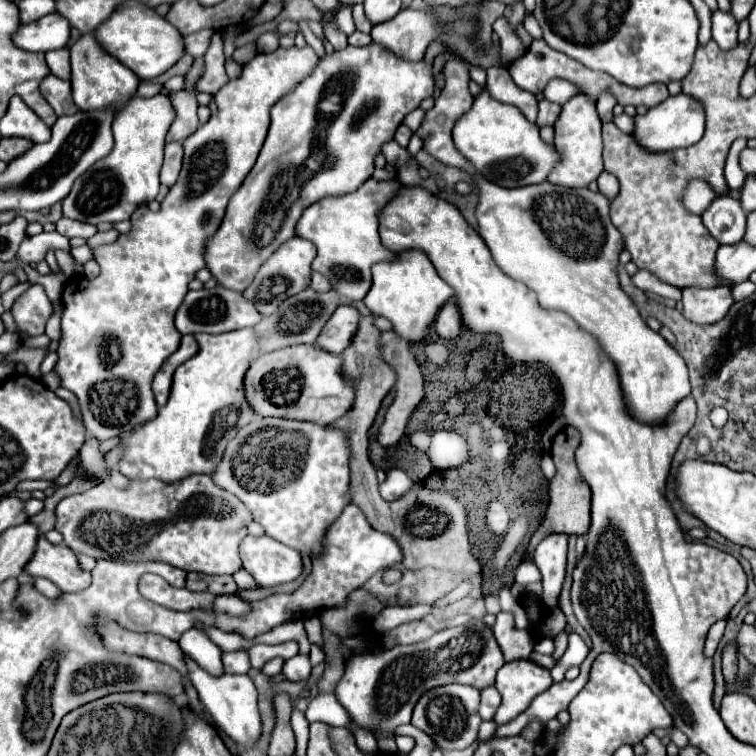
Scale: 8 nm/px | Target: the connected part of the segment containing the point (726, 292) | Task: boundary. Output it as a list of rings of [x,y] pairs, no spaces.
[[[730,287],[714,289],[684,289],[682,291],[684,317],[696,325],[712,325],[726,317],[734,305]]]

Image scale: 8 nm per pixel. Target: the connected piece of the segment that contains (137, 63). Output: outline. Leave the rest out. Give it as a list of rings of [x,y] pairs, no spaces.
[[[138,1],[120,5],[112,17],[96,29],[96,39],[110,55],[126,63],[126,67],[130,67],[142,81],[162,75],[184,55],[184,37],[180,31],[170,21],[166,23],[166,17],[158,15],[154,7]]]

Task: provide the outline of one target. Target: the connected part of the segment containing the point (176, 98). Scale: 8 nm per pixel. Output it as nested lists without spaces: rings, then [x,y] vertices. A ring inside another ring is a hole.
[[[178,91],[178,93],[168,93],[170,103],[176,111],[176,117],[170,125],[168,139],[166,143],[172,141],[184,141],[198,129],[198,115],[196,115],[196,93],[194,91]]]

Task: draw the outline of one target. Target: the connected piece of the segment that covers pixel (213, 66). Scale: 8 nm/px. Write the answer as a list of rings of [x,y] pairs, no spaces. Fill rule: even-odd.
[[[216,33],[212,37],[210,49],[206,51],[206,61],[204,61],[204,73],[200,75],[198,83],[196,83],[197,90],[208,93],[210,95],[216,94],[228,81],[228,75],[224,71],[224,53],[222,53],[222,35]]]

